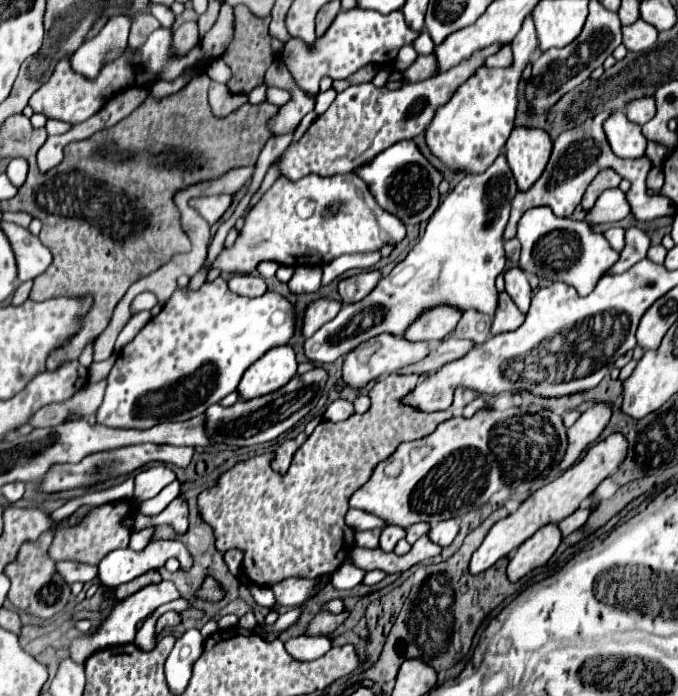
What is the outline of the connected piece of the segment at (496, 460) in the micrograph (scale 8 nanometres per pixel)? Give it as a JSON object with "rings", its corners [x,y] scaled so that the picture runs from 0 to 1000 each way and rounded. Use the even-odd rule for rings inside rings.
{"rings":[[[777,580],[777,583],[760,583],[748,589],[730,589],[730,586],[712,586],[701,592],[695,601],[668,598],[650,609],[633,624],[618,632],[591,635],[586,647],[565,664],[559,664],[550,672],[550,684],[535,695],[529,704],[521,707],[515,727],[529,730],[538,736],[547,736],[571,753],[586,756],[606,756],[612,750],[630,750],[642,753],[647,747],[659,747],[665,741],[686,741],[698,730],[712,727],[730,707],[742,701],[763,701],[771,693],[786,693],[792,687],[810,684],[830,661],[836,647],[836,618],[830,609],[830,601],[795,580]],[[727,615],[730,615],[730,655],[724,644],[727,632]]]}

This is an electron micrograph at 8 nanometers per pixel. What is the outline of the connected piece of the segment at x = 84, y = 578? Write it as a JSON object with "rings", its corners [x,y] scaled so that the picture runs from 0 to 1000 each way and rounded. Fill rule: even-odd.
{"rings":[[[81,807],[81,816],[99,839],[137,836],[143,830],[143,813],[128,813],[119,807]]]}

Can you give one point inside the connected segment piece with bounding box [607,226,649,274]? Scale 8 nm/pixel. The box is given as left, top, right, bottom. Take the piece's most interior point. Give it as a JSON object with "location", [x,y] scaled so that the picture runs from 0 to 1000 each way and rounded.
{"location":[938,346]}

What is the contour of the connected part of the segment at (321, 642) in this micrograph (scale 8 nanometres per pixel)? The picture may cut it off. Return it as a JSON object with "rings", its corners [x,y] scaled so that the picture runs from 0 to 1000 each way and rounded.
{"rings":[[[438,914],[420,922],[423,937],[438,948],[465,948],[488,931],[488,917],[476,914]]]}

